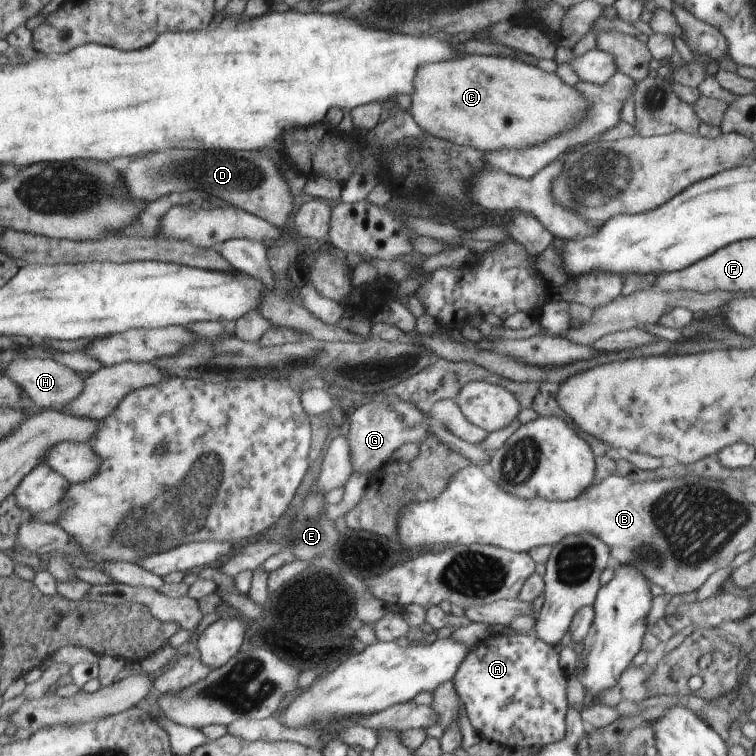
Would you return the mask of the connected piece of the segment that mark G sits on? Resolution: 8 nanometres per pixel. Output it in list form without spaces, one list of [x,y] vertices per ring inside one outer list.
[[[385,398],[382,402],[363,404],[355,409],[350,420],[346,438],[351,456],[352,473],[359,470],[366,473],[366,476],[390,461],[393,452],[403,444],[412,443],[418,446],[429,434],[428,426],[432,421],[429,416],[419,412],[413,403],[388,402]]]

